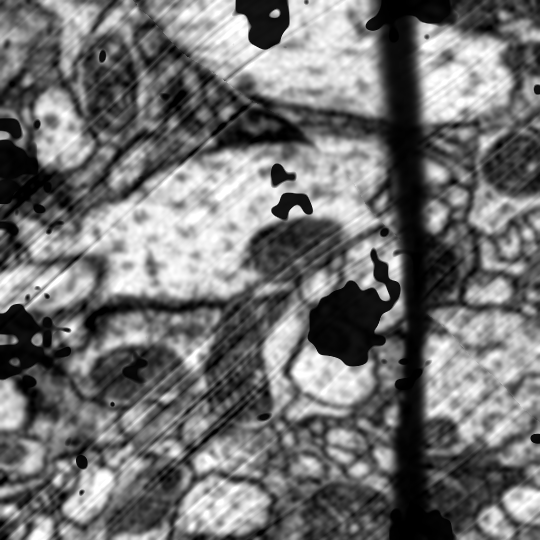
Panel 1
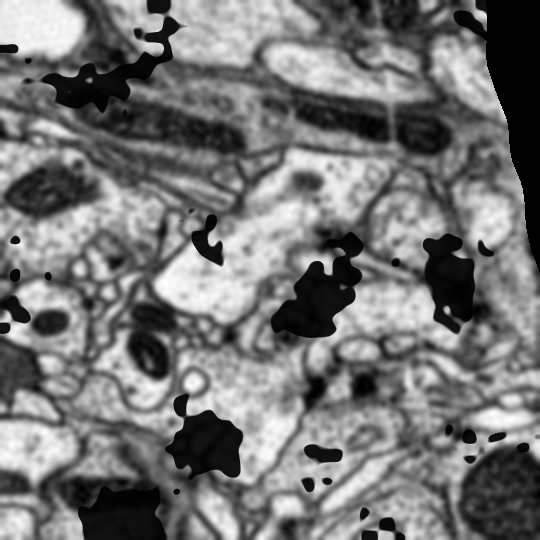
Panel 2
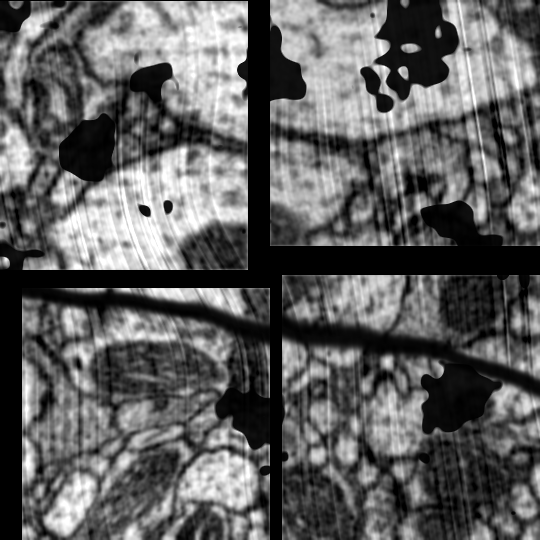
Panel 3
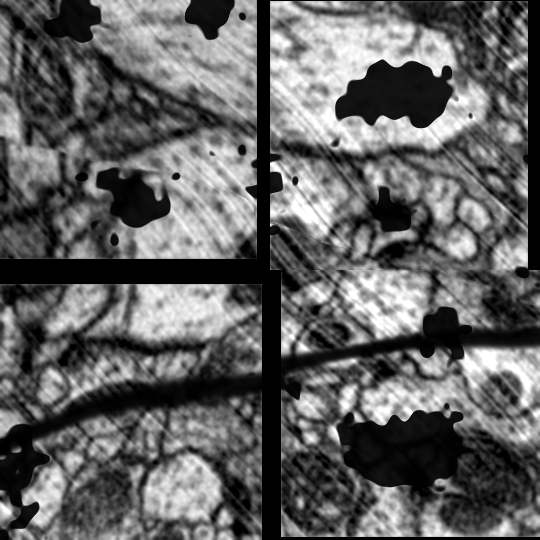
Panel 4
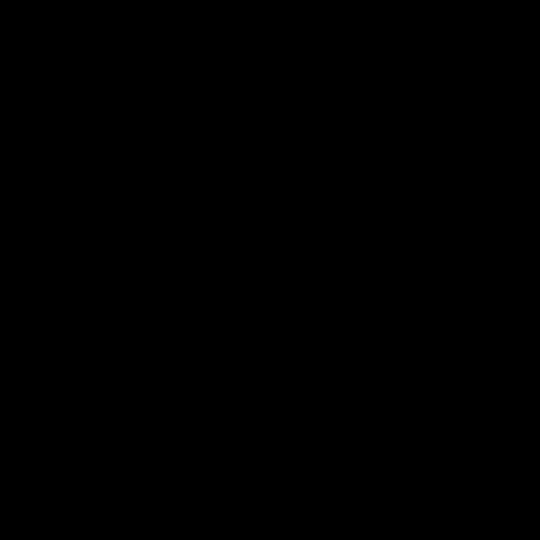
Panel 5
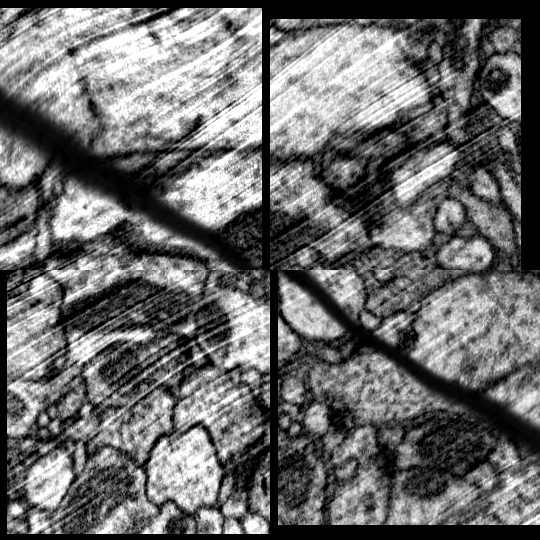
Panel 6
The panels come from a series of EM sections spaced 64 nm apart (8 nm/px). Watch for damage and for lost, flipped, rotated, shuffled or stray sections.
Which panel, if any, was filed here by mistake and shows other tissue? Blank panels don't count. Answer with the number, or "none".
2

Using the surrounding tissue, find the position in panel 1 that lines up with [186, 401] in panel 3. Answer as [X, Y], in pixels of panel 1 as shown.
[169, 412]

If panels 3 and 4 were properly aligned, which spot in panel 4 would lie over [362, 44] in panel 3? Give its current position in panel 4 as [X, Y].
[348, 51]

